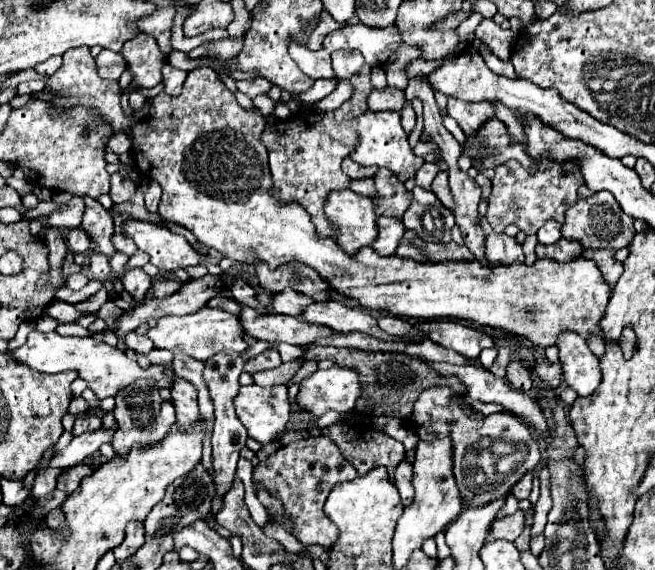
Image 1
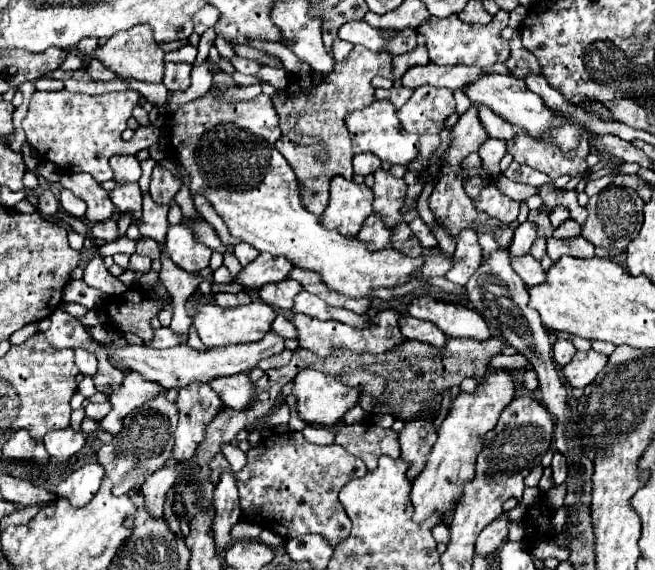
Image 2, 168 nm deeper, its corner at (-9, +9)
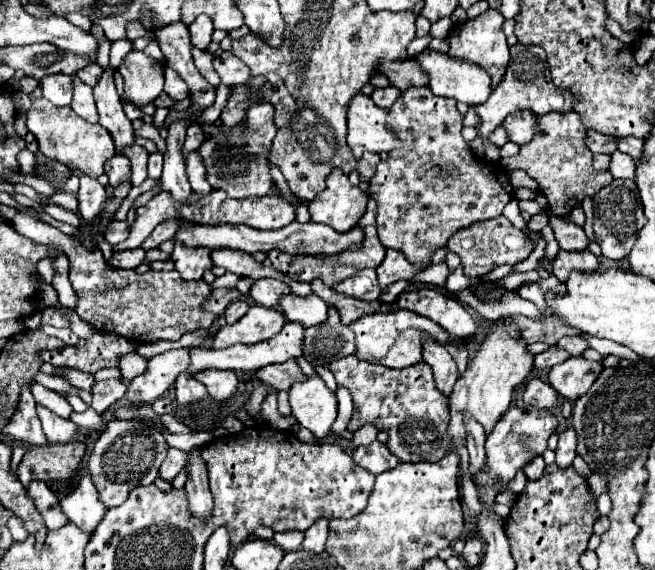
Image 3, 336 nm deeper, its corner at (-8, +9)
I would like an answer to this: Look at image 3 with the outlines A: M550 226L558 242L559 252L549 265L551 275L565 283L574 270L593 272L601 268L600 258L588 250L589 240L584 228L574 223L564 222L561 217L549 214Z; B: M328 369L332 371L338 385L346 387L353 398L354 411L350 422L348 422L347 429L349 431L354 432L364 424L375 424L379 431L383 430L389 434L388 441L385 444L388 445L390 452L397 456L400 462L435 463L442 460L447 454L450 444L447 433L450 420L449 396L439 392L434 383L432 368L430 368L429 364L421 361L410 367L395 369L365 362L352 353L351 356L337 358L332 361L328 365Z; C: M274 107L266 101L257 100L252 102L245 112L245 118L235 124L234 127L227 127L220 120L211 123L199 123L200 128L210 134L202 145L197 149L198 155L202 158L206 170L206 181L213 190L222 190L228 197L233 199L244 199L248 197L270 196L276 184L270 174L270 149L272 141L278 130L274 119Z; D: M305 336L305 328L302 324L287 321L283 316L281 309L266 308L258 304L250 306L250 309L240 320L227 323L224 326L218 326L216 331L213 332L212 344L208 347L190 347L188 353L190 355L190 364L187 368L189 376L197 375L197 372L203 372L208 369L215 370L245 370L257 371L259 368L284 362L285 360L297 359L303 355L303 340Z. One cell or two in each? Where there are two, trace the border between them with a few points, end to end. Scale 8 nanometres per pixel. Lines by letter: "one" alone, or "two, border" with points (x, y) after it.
A: two, border (587, 249), (573, 250), (559, 250)
B: one
C: one
D: two, border (287, 321), (276, 334), (262, 341), (255, 343), (237, 342), (221, 348), (210, 347)

